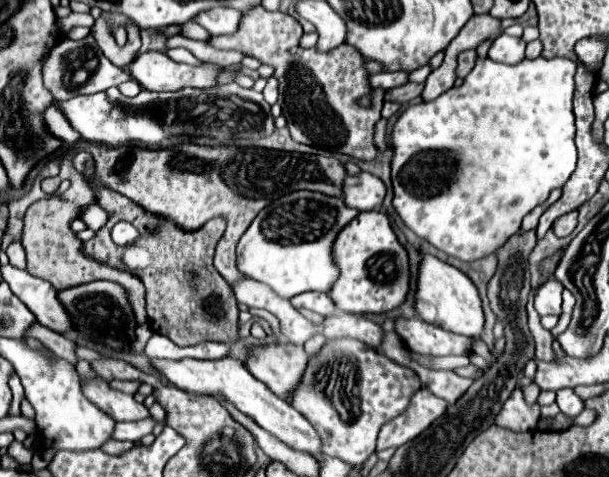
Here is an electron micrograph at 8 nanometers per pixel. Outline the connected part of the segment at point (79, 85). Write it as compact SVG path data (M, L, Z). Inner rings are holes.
M88 34L84 40L78 40L78 42L74 42L70 38L60 40L58 46L54 46L54 50L50 50L50 54L46 56L46 62L42 64L42 76L44 76L44 86L50 90L50 94L56 100L68 100L68 98L74 98L80 94L98 94L102 90L108 90L110 86L118 86L118 84L132 79L128 72L114 66L100 52L92 34ZM78 70L84 74L82 80L74 78L74 74Z

